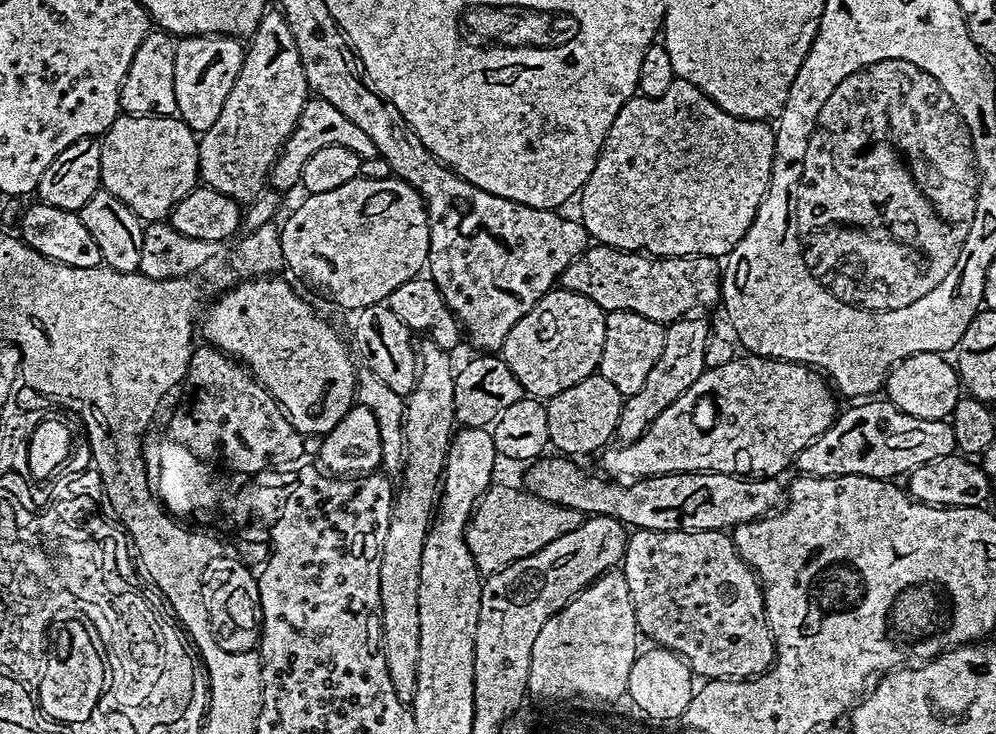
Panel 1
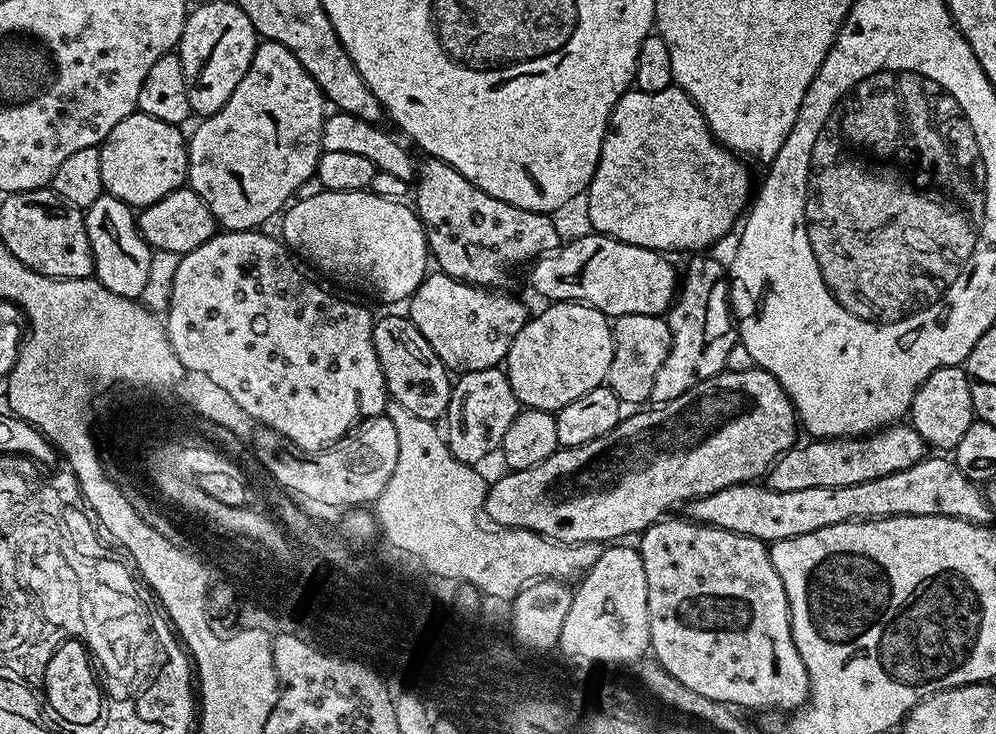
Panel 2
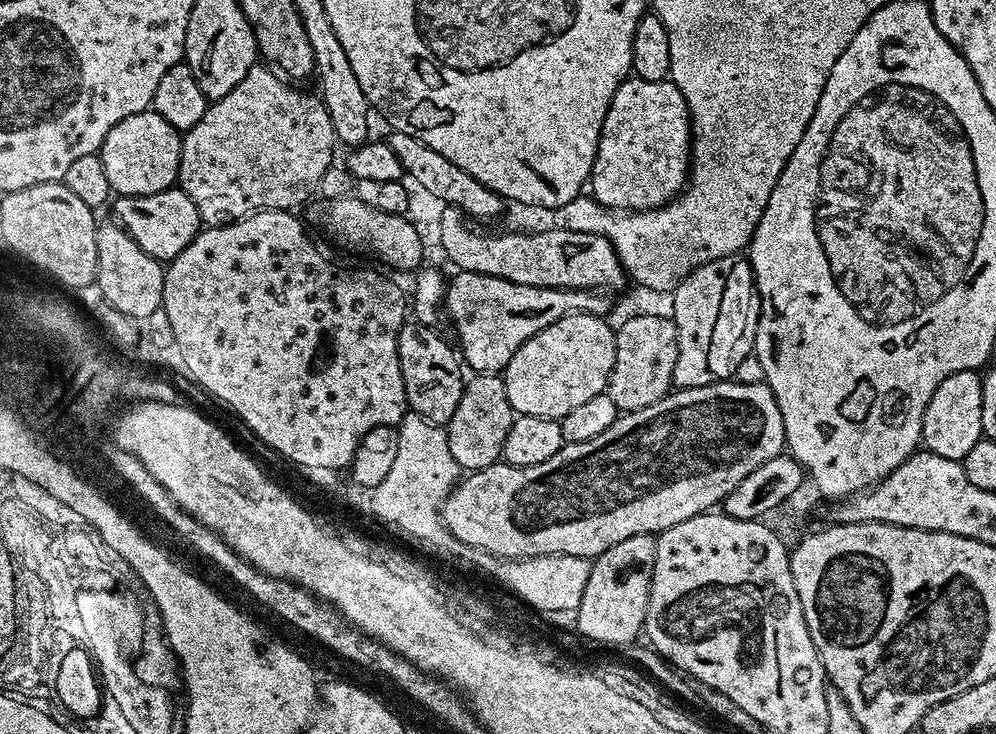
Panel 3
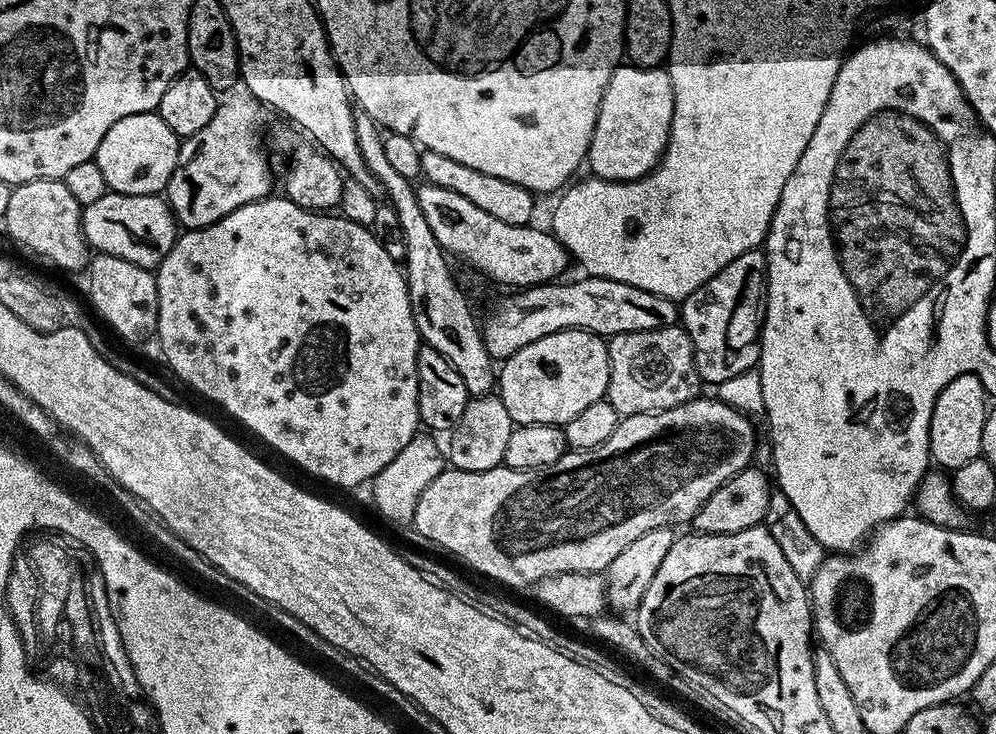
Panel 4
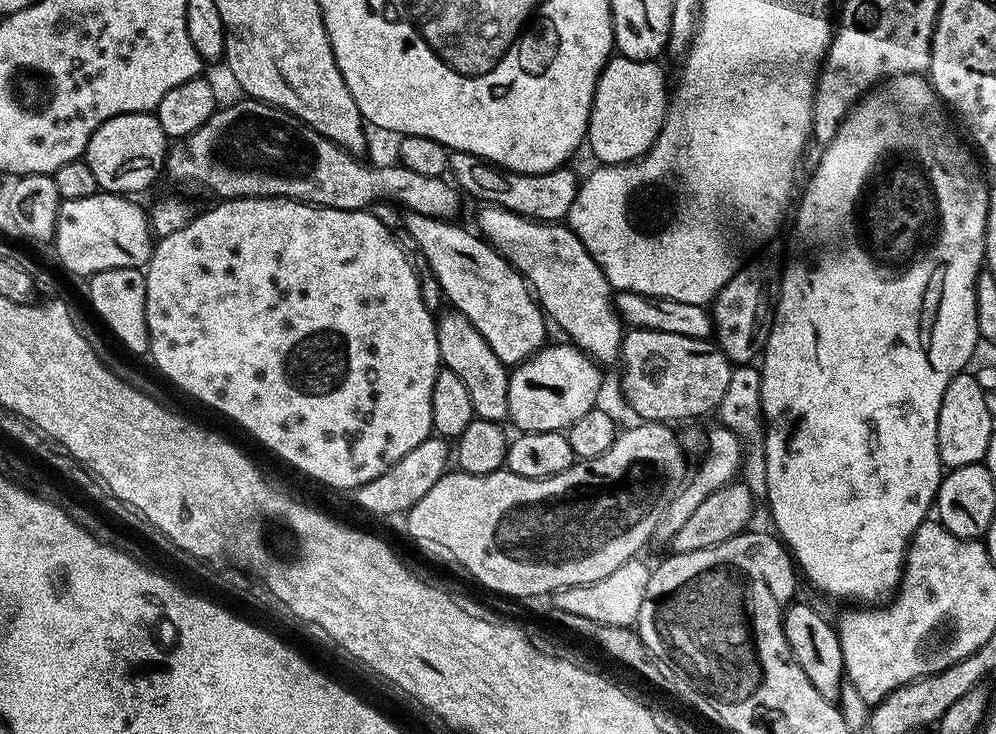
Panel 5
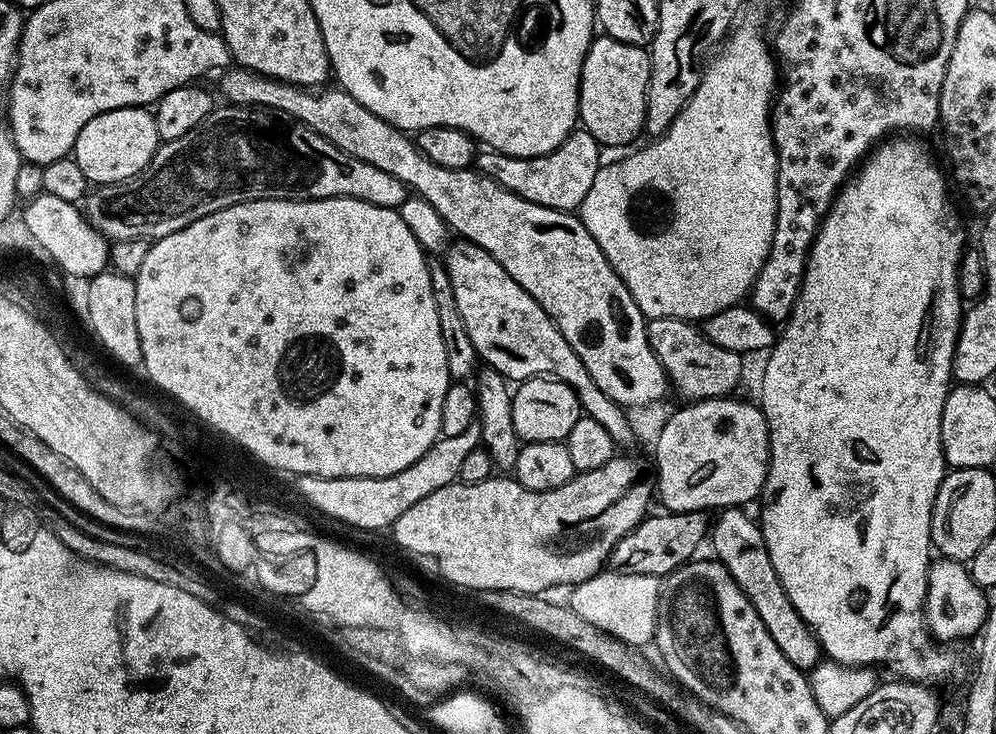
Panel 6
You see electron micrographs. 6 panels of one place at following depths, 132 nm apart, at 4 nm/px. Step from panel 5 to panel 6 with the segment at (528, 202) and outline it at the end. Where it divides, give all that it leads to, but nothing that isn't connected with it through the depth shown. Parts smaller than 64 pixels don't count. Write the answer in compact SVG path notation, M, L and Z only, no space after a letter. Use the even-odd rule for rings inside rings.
M573 130L554 150L550 150L550 154L534 158L507 156L491 150L477 151L474 168L486 178L498 182L498 186L518 194L518 198L526 198L526 202L572 212L591 192L593 195L597 187L602 167L600 152L602 153L602 146L591 134L583 130Z

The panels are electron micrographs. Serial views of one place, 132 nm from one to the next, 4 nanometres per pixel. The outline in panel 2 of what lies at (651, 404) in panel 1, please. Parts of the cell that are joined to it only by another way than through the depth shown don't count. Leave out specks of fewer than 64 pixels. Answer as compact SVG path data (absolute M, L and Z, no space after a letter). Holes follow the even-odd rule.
M696 254L691 257L688 273L683 273L678 295L667 313L666 319L672 331L670 354L662 362L654 378L651 403L668 404L674 398L686 394L695 384L701 384L711 376L725 371L727 355L738 342L730 303L730 281L725 265L719 264L712 254Z

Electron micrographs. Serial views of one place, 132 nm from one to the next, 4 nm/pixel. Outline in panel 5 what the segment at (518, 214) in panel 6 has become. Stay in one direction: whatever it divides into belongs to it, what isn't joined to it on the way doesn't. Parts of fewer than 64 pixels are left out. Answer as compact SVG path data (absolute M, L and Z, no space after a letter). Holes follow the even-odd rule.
M484 206L479 210L481 212L476 216L477 226L475 225L479 235L524 277L545 317L551 323L553 320L568 335L565 337L582 349L587 356L591 356L593 360L604 366L607 366L611 360L613 363L619 357L620 344L624 341L626 331L620 315L616 312L614 289L602 274L598 264L594 262L592 255L586 250L586 246L582 246L582 242L572 233L567 223L530 220L505 208Z

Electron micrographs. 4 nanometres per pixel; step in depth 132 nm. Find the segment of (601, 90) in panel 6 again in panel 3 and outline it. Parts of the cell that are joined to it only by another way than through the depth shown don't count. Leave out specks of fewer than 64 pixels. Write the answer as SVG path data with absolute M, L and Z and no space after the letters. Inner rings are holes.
M626 79L618 86L602 122L590 195L603 208L617 213L661 208L684 191L691 155L692 118L678 86L671 79L658 82Z

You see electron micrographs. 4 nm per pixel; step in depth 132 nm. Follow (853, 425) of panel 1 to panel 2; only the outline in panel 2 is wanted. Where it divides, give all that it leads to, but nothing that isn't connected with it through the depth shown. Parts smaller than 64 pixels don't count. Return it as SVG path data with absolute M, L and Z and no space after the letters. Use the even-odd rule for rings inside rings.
M908 422L890 424L867 436L812 438L807 442L809 444L797 443L776 459L766 473L767 487L785 492L811 490L814 486L854 486L858 482L870 482L906 470L926 456L924 439Z

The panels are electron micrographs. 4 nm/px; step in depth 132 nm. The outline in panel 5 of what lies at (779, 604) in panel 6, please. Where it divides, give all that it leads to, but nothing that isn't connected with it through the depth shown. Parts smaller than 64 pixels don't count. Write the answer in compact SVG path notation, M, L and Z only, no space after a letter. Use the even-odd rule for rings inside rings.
M789 603L784 609L784 633L790 646L790 654L798 666L802 666L802 674L810 678L810 683L822 698L839 701L840 691L846 683L844 675L844 659L842 658L842 642L837 625L832 624L816 608L808 604Z

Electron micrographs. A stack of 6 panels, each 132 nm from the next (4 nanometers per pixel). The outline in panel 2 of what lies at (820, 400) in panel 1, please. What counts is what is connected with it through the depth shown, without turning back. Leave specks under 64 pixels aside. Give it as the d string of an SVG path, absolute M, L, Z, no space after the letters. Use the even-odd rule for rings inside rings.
M752 367L750 369L742 370L741 372L729 372L727 370L719 372L717 376L711 376L708 380L703 380L701 384L695 384L693 388L690 390L686 390L686 394L682 394L678 398L674 398L670 403L663 405L659 410L652 410L656 412L640 412L644 410L636 410L633 416L625 415L623 419L621 419L620 424L614 430L610 430L610 434L602 434L602 438L594 438L594 442L586 442L582 446L574 446L573 448L560 448L551 456L550 458L546 458L542 462L538 462L538 466L530 466L529 468L521 468L519 470L508 470L505 471L505 476L501 478L501 480L492 480L490 487L488 489L487 496L483 497L482 500L482 512L483 515L489 516L491 523L493 525L502 527L502 528L525 528L528 531L537 532L539 535L549 537L554 541L559 541L560 544L564 546L596 546L600 543L599 540L608 540L604 542L620 542L623 536L632 536L635 537L637 534L644 531L644 529L650 527L650 525L656 523L657 520L667 517L669 515L668 512L671 508L679 509L681 506L688 503L690 500L697 500L698 498L702 498L706 494L714 494L718 490L726 490L726 486L734 486L735 484L747 484L749 482L756 482L761 479L767 473L768 469L775 464L776 459L783 454L783 452L787 452L789 448L793 447L797 443L798 437L796 437L796 428L798 432L798 417L796 414L796 409L792 407L792 399L788 397L784 393L784 387L780 385L780 383L775 380L770 373L762 371L762 369L758 367Z

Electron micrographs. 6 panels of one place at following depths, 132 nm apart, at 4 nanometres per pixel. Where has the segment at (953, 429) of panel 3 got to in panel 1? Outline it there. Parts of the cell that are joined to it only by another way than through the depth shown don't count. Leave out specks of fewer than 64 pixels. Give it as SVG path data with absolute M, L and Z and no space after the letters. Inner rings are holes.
M938 352L908 356L889 371L883 391L898 410L914 414L914 418L948 420L962 395L962 381L951 359Z

